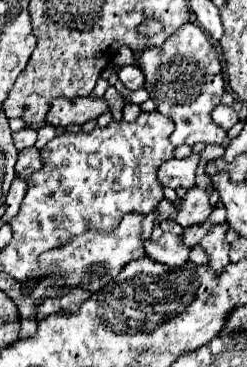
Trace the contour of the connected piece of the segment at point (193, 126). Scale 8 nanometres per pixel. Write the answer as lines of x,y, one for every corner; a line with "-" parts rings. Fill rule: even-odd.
194,23
182,25
176,35
170,35
162,47
148,47
142,51
136,65
144,73
144,89
156,103
156,109
174,121
176,129
170,135
174,147
194,143
218,143
228,147
230,139
224,129
212,123
212,109
224,95
224,75
220,57
208,35

